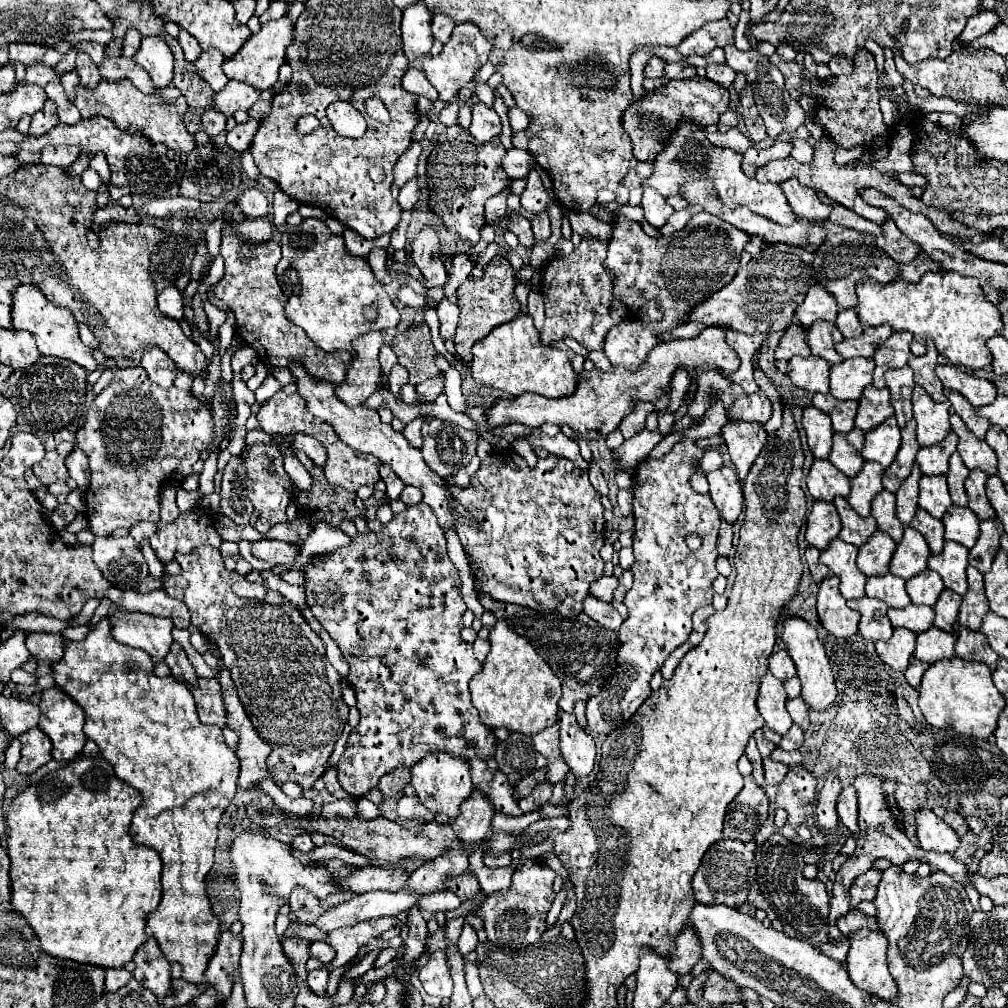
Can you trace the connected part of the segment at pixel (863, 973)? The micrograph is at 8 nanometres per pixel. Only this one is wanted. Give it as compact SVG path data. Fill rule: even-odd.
M862 928L852 932L846 970L858 988L866 990L868 994L876 994L882 1000L894 1000L898 988L888 972L886 946L888 940L878 930Z

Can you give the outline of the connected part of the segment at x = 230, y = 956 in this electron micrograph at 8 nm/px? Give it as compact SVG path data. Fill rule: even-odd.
M230 930L220 934L218 948L212 954L212 962L208 964L206 978L208 982L218 990L220 1004L228 998L228 992L232 990L232 972L238 968L242 952L242 936L234 936Z

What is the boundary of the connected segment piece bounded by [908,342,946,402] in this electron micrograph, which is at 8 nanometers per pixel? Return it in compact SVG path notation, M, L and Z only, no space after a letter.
M928 342L928 350L924 356L916 358L912 356L908 360L908 366L914 370L914 382L918 386L922 386L932 400L936 402L944 402L946 396L942 392L942 384L938 380L938 376L934 374L934 368L936 368L936 358L938 358L938 352L936 352L936 346L932 342Z

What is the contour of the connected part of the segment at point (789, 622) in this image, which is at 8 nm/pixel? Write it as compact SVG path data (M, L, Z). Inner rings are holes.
M790 616L784 622L784 630L782 630L782 640L786 644L788 654L792 656L796 668L798 668L798 678L802 682L802 698L804 702L814 708L814 710L824 710L828 708L834 698L836 698L836 686L834 686L834 676L826 658L826 650L822 646L822 642L818 640L816 628L810 626L804 618L798 616Z

